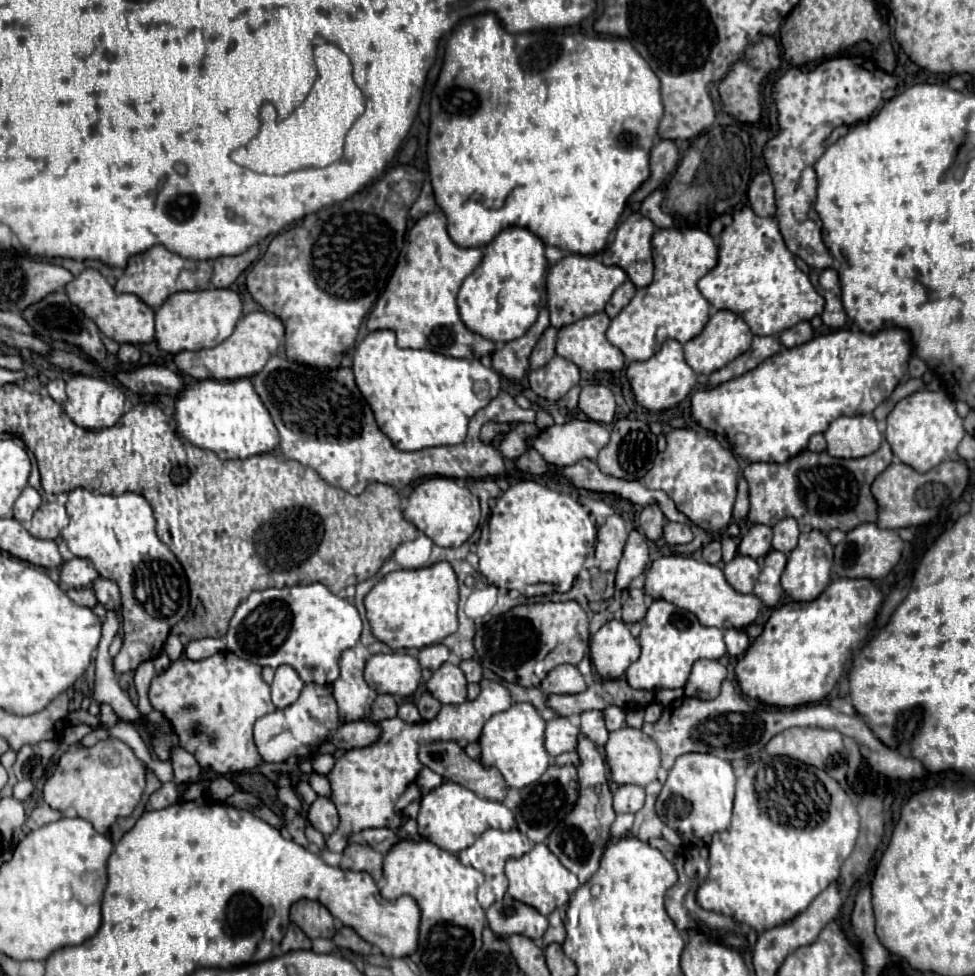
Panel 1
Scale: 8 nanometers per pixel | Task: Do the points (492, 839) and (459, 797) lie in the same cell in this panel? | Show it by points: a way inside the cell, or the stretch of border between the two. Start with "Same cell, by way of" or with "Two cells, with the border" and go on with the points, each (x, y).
Two cells, with the border (456, 854), (472, 846), (483, 832), (491, 828), (507, 831), (516, 827)

